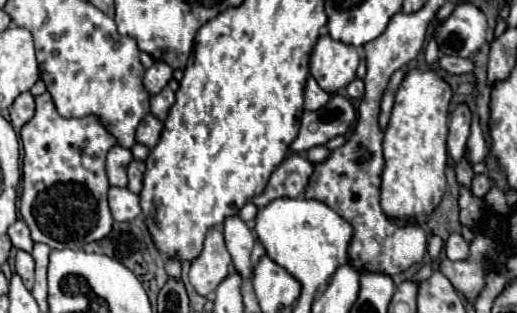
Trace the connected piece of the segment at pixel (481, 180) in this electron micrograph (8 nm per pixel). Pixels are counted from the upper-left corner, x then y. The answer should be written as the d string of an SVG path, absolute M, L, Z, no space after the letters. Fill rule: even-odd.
M474 175L474 179L472 179L472 193L474 195L478 195L478 197L484 197L486 193L488 193L488 189L490 189L490 179L486 177L486 175Z

